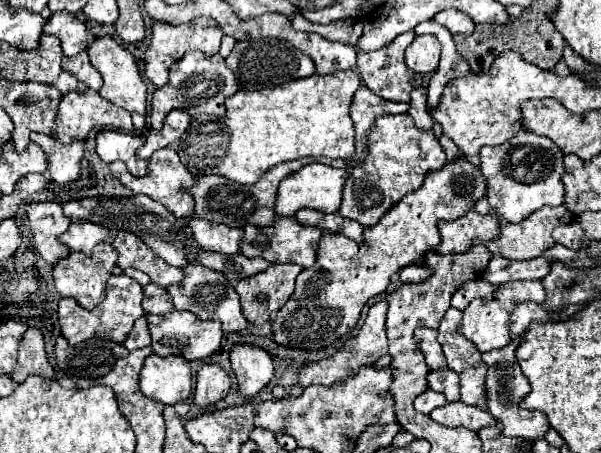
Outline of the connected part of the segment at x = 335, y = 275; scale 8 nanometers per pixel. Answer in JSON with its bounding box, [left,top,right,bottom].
[272,156,486,350]

